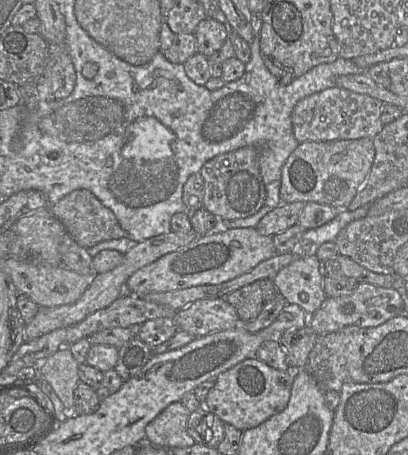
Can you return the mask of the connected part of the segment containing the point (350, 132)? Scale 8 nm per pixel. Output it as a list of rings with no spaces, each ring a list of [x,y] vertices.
[[[339,86],[316,92],[297,102],[292,111],[291,120],[295,139],[299,143],[373,139],[384,126],[380,119],[382,105],[381,100]]]

